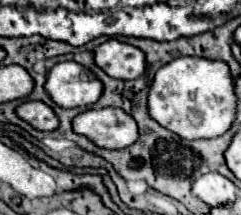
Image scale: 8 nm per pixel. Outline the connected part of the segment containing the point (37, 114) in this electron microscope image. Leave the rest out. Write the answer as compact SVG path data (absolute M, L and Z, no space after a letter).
M24 102L22 106L18 106L16 114L22 120L30 122L36 130L50 132L50 130L56 130L60 126L56 112L50 106L46 106L44 102Z

